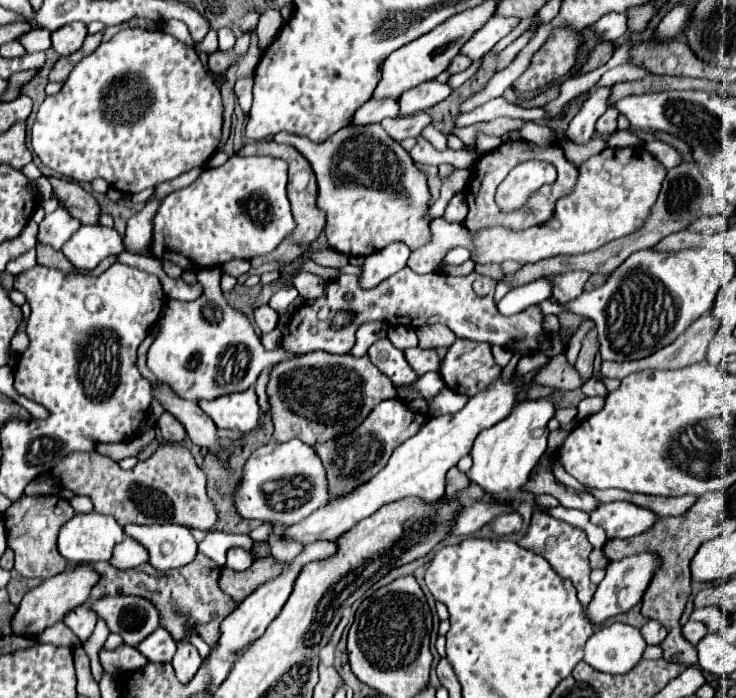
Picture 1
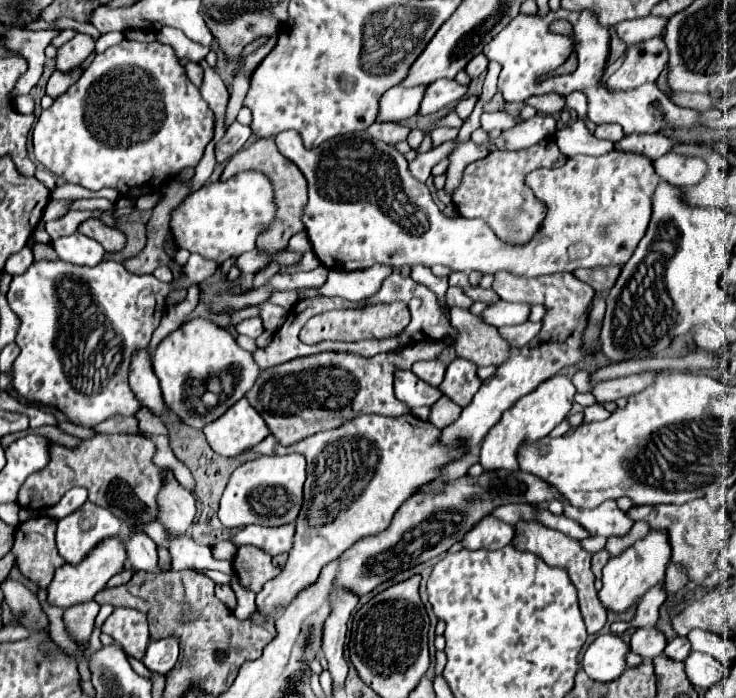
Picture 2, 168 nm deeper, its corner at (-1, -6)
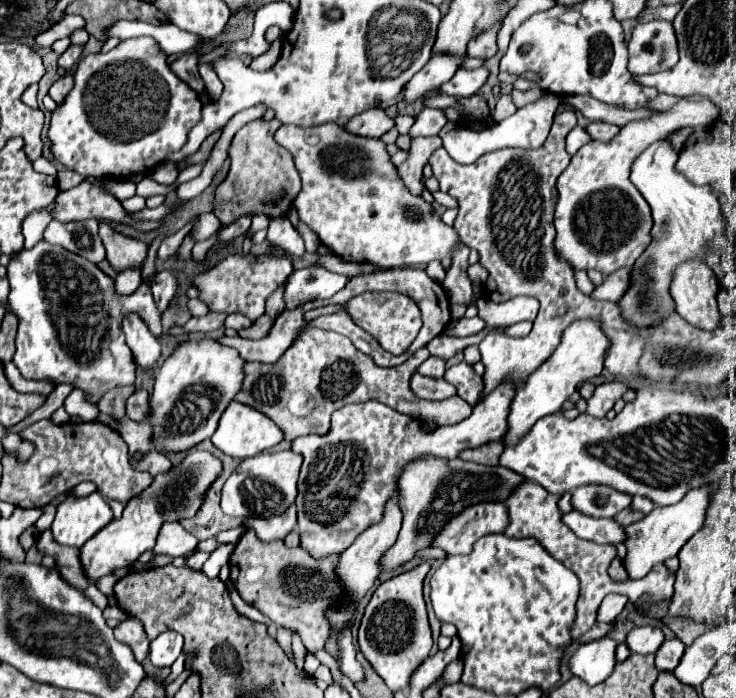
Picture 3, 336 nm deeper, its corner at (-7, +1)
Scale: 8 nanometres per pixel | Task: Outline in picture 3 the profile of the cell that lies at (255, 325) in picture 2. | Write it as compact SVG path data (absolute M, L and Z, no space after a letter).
M232 313L232 315L228 315L226 321L224 321L224 327L234 329L234 331L246 329L246 327L250 327L250 325L252 325L252 321L250 321L248 317L244 317L242 313Z

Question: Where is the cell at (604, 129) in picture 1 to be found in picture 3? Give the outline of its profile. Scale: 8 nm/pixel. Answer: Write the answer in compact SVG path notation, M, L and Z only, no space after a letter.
M594 121L594 123L586 125L586 133L596 141L610 141L618 131L620 131L620 127L604 123L604 121Z

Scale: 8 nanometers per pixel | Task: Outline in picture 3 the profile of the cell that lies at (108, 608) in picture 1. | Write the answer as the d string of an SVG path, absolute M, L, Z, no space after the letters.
M128 617L124 619L116 629L114 629L114 635L118 641L126 643L132 651L134 651L134 657L138 663L144 661L144 657L148 655L148 647L150 647L150 641L144 633L144 627L140 625L140 621L136 617Z

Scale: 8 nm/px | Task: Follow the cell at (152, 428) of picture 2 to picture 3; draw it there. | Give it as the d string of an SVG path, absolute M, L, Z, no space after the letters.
M138 389L134 391L128 399L126 399L126 415L134 421L146 419L148 413L148 391L146 389Z

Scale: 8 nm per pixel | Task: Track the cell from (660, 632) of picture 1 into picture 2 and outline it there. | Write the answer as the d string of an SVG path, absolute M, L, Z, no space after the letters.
M638 628L630 640L632 652L640 654L644 660L660 656L666 648L666 638L658 628Z

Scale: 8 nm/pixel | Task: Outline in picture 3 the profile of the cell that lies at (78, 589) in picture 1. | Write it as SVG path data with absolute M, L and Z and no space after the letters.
M198 449L190 451L178 465L170 467L170 471L156 475L150 487L146 487L140 495L132 497L126 503L120 519L112 519L100 533L96 533L96 537L92 537L92 541L84 543L84 547L80 549L84 573L92 581L96 581L118 567L132 565L144 551L150 551L154 547L162 523L192 519L198 513L200 505L204 503L206 491L220 475L222 461L212 453Z

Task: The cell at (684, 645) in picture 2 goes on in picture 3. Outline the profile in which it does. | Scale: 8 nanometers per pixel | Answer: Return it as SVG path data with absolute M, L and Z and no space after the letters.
M672 639L672 641L664 641L662 647L656 651L656 659L654 659L654 667L658 671L674 671L674 667L678 665L680 657L684 655L684 645L680 645L680 641Z

